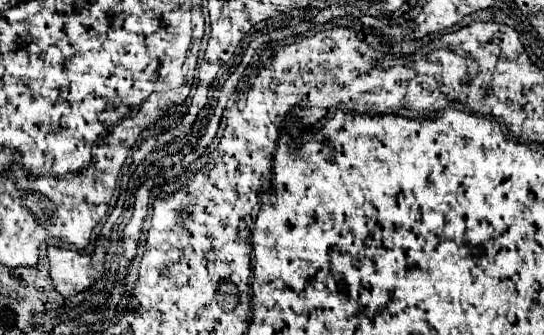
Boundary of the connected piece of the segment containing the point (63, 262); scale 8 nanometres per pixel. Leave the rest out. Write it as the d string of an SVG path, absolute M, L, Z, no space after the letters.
M47 245L49 275L53 281L53 287L63 297L69 297L69 295L75 295L75 293L87 289L101 277L105 255L106 251L103 253L103 249L101 249L101 253L98 249L93 258L87 253Z

